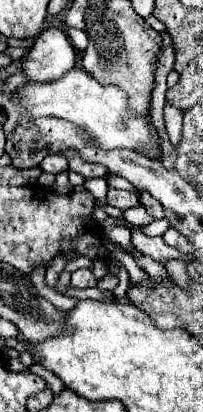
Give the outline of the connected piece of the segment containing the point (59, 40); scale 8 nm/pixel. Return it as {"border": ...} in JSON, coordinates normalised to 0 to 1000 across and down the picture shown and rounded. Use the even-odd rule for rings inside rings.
{"border":[[[222,68],[133,136],[103,141],[113,180],[163,199],[251,199],[369,160],[369,121],[330,83],[291,68]]]}

